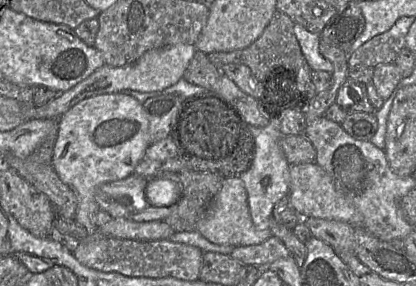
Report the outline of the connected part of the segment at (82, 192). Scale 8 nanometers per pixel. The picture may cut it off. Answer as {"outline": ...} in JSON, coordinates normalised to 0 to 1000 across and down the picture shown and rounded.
{"outline":[[[300,325],[204,343],[142,409],[125,580],[185,685],[183,780],[228,801],[228,755],[240,731],[226,685],[231,657],[320,608],[361,503],[358,423],[344,367]]]}

